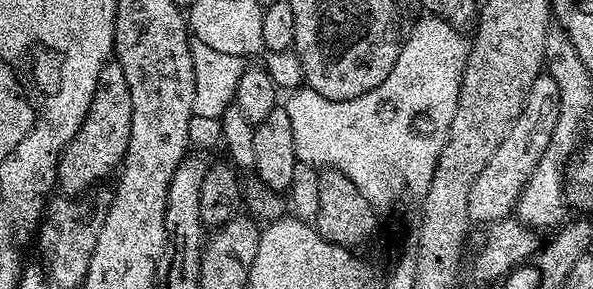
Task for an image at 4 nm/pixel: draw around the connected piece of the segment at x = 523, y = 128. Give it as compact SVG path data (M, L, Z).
M540 75L534 80L532 87L528 87L528 96L516 123L512 123L508 135L504 135L492 159L488 159L484 171L476 175L476 183L472 183L472 191L468 191L468 215L471 222L505 221L515 212L518 197L524 191L532 171L540 163L548 147L552 127L556 127L559 103L560 87L556 87L556 79L548 75Z

